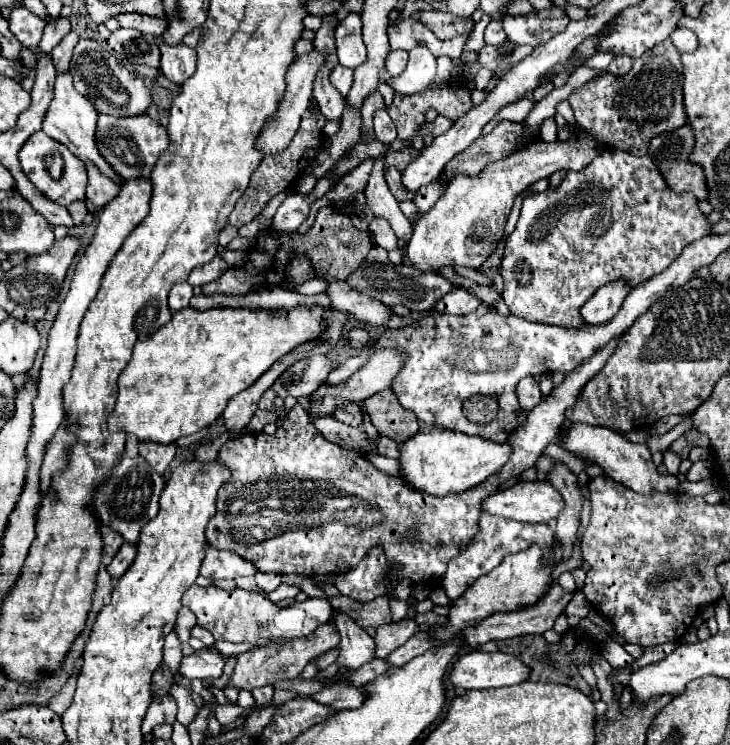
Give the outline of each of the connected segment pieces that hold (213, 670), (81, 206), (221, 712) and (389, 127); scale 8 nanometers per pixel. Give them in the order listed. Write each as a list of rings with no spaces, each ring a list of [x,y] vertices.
[[[209,648],[209,650],[201,650],[201,652],[195,652],[187,658],[183,658],[177,672],[189,680],[193,680],[193,678],[217,680],[223,674],[223,664],[225,664],[225,660],[221,658],[221,654],[213,648]]]
[[[75,202],[75,204],[67,206],[67,210],[69,210],[69,214],[71,214],[71,218],[73,218],[73,222],[75,222],[77,226],[83,224],[83,218],[85,218],[85,214],[87,214],[85,202]]]
[[[237,704],[231,705],[218,705],[215,709],[215,717],[219,722],[221,722],[221,726],[225,728],[229,722],[233,722],[233,720],[237,720],[237,718],[247,718],[247,714],[251,714],[253,710],[243,710],[242,707],[237,706]]]
[[[377,110],[373,116],[373,128],[375,128],[375,136],[377,140],[381,140],[385,146],[389,146],[397,134],[395,134],[395,124],[389,118],[389,114],[385,110]]]

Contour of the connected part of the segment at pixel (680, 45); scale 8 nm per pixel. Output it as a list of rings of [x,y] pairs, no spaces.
[[[677,28],[675,34],[671,34],[671,40],[679,52],[691,52],[697,48],[697,38],[689,28]]]

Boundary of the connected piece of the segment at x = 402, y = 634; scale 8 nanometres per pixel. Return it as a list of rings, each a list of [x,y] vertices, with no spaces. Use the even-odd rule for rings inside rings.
[[[411,618],[399,622],[399,624],[391,622],[391,624],[379,626],[377,634],[375,634],[377,658],[387,658],[387,654],[391,654],[401,644],[405,644],[417,630],[419,630],[419,626]]]

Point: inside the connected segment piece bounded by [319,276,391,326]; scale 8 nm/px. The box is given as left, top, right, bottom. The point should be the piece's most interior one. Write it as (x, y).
(368, 310)

